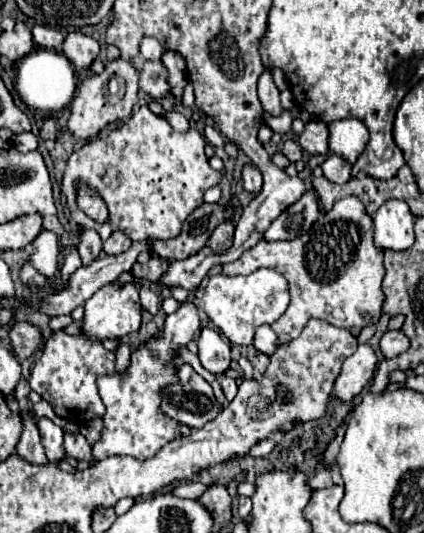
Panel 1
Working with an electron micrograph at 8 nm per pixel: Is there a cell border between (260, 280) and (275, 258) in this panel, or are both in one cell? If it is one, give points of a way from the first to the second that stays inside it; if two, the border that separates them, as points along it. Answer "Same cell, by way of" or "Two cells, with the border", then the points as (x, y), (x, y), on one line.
Two cells, with the border (222, 273), (224, 276), (232, 277), (248, 275), (265, 267), (276, 270), (278, 274), (281, 274), (286, 279), (290, 291), (290, 303), (284, 312)

